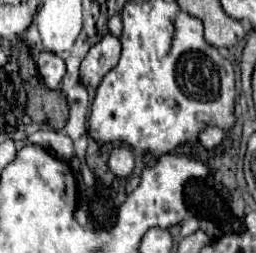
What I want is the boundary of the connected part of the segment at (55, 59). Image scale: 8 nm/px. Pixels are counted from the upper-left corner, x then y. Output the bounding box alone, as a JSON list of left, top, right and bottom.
[37,52,65,88]

